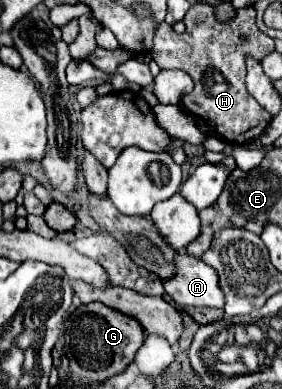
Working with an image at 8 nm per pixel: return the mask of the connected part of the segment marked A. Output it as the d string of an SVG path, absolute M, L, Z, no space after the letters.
M178 250L178 276L164 282L166 294L186 308L224 308L224 292L212 266Z

